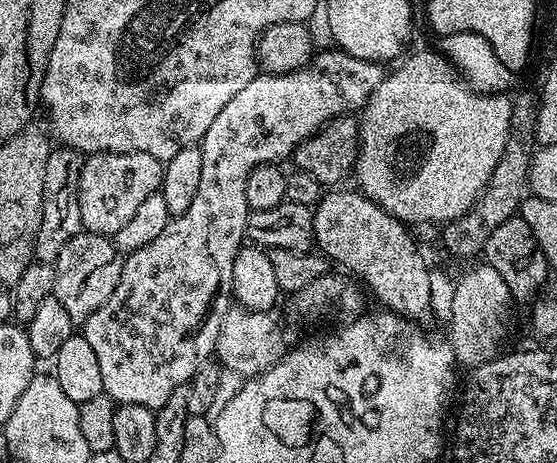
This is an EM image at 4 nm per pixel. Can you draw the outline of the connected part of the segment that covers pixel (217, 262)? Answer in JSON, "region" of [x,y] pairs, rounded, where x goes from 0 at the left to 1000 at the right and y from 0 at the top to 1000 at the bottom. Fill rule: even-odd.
{"region":[[[576,106],[564,117],[553,145],[540,145],[535,153],[506,162],[474,158],[456,162],[451,175],[443,175],[443,184],[436,184],[436,192],[429,192],[429,201],[422,201],[422,210],[415,210],[415,218],[408,218],[408,227],[400,227],[400,235],[388,248],[386,261],[379,261],[379,279],[372,279],[368,294],[357,302],[357,315],[364,330],[364,365],[357,371],[357,410],[350,417],[350,434],[343,434],[336,460],[309,467],[300,495],[293,495],[293,503],[285,503],[285,512],[278,512],[278,521],[271,521],[271,529],[257,529],[257,538],[242,538],[223,553],[214,616],[206,616],[206,633],[199,633],[199,641],[192,641],[192,650],[185,650],[185,659],[178,659],[178,667],[171,667],[171,676],[163,676],[163,685],[156,685],[151,693],[149,721],[158,743],[169,754],[172,778],[178,780],[185,847],[201,857],[205,873],[257,875],[280,892],[287,879],[300,875],[300,857],[307,857],[307,849],[314,849],[314,840],[338,829],[339,816],[346,812],[350,797],[357,797],[357,788],[377,782],[384,773],[397,687],[415,661],[418,635],[415,581],[422,572],[422,546],[436,531],[440,488],[449,458],[443,443],[443,374],[451,374],[451,365],[458,365],[467,352],[503,354],[504,343],[517,346],[546,300],[560,296],[566,285],[585,274],[596,257],[605,257],[610,248],[646,242],[666,210],[666,201],[673,201],[673,192],[680,192],[693,160],[693,147],[673,130],[646,130],[645,123],[627,121],[625,114],[610,106]]]}

